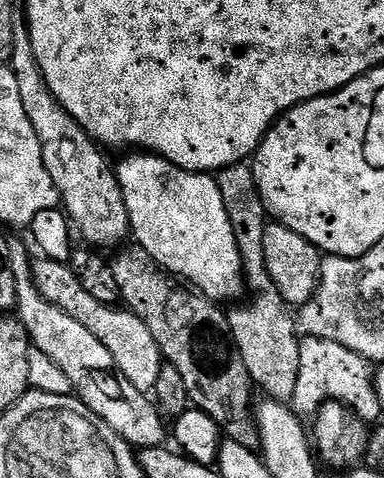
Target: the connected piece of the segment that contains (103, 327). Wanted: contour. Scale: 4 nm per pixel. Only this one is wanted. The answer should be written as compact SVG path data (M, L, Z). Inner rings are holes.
M45 256L39 259L39 262L33 263L32 273L36 288L44 296L44 300L68 312L72 320L80 320L80 324L84 324L84 328L88 328L88 332L92 332L92 336L96 336L96 340L100 340L100 344L104 344L104 348L112 352L118 370L124 372L124 376L128 376L128 380L132 380L136 388L143 392L153 391L162 371L164 359L144 320L131 314L129 309L100 304L81 286L80 280L76 280L73 270L67 263L57 262Z

